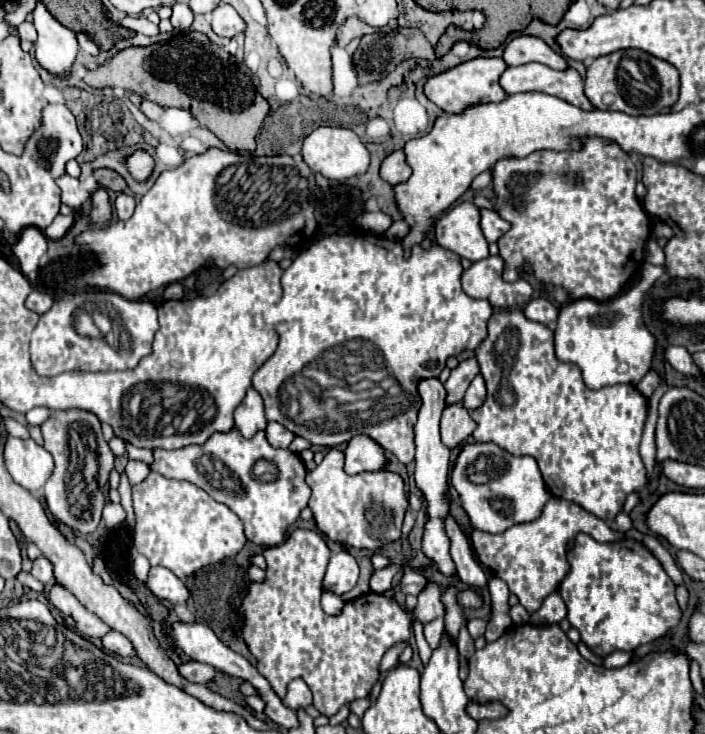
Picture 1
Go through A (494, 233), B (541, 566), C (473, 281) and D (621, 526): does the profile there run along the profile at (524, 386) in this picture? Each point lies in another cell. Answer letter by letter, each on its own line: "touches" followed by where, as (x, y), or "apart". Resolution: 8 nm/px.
A: apart
B: touches (581, 506)
C: touches (509, 308)
D: touches (615, 516)

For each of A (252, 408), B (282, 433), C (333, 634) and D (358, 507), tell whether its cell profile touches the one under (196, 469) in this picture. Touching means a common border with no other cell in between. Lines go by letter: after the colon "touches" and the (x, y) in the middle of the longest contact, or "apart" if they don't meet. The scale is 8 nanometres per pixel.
A: touches (244, 436)
B: touches (271, 444)
C: touches (277, 545)
D: touches (309, 488)

